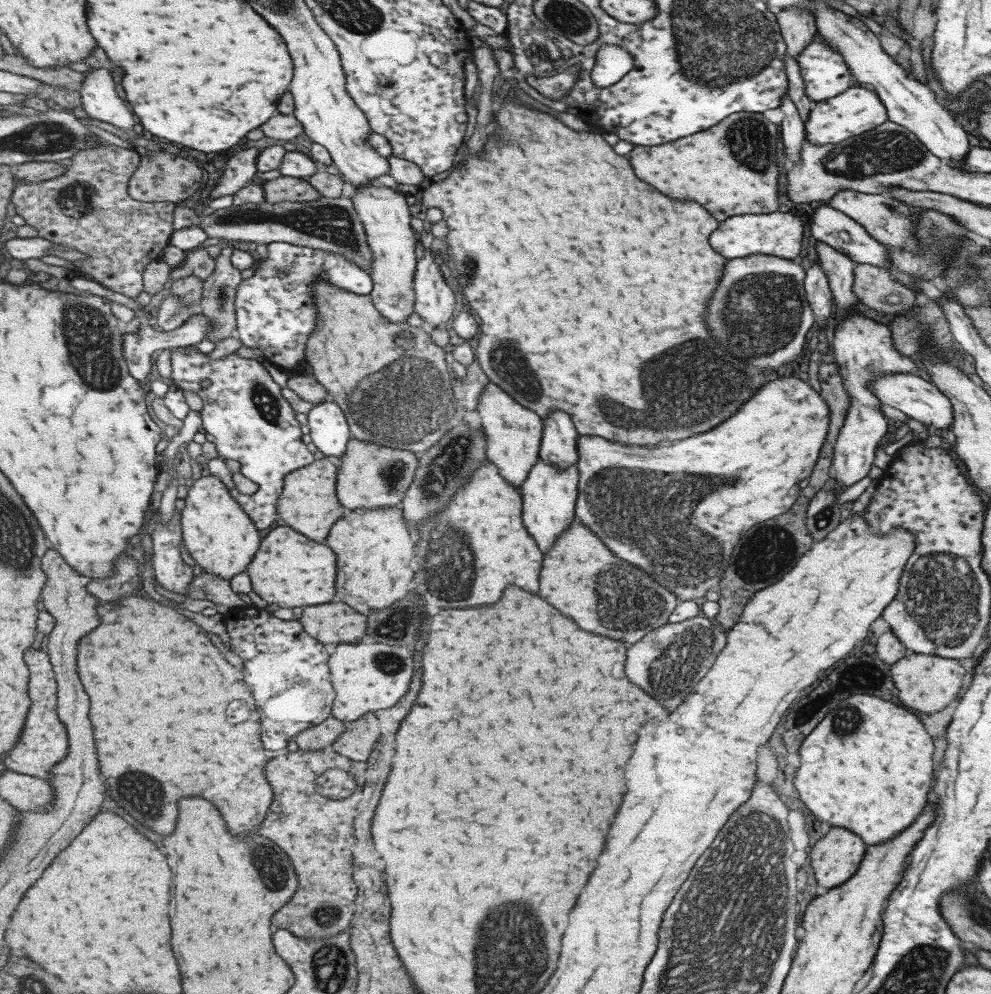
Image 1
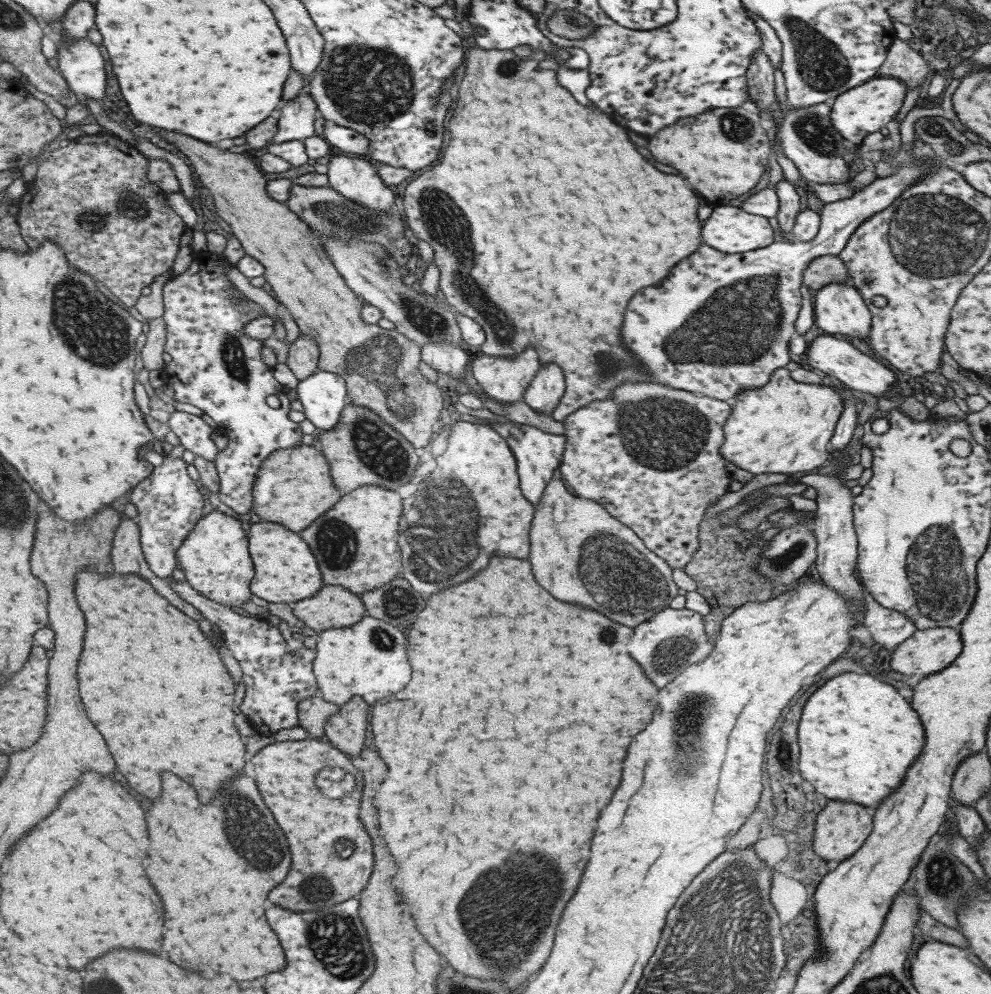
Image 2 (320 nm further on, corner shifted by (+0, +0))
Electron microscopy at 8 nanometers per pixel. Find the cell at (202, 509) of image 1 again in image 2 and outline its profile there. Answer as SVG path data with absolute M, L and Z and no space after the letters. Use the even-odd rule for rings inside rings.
M215 510L205 515L179 548L178 561L186 580L205 597L229 607L240 607L251 600L255 566L249 554L247 532L237 518Z

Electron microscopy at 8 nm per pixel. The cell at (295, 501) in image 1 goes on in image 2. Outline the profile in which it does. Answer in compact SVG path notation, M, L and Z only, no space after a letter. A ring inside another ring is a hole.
M300 444L298 447L275 451L262 464L257 475L253 510L269 522L285 524L293 532L305 530L321 514L331 510L344 495L335 486L330 461L323 451L317 450L313 445Z

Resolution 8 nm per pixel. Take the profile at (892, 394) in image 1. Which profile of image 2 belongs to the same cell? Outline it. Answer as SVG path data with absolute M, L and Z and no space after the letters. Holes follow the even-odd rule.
M823 333L822 335L816 335L811 340L811 342L809 342L809 347L807 348L806 354L807 355L805 356L805 358L807 359L807 365L810 366L811 370L812 369L819 370L823 374L826 374L827 376L830 376L830 377L833 377L833 378L839 380L841 383L843 383L848 388L858 391L861 394L868 393L868 394L873 395L875 397L876 396L883 396L885 393L888 393L893 388L898 389L899 393L901 392L901 390L898 388L898 373L893 368L890 368L890 367L887 368L885 366L882 366L879 362L869 358L869 356L865 356L865 354L861 353L857 348L853 347L853 345L851 345L851 343L849 343L848 341L845 341L842 339L837 339L835 336L828 335L827 333Z

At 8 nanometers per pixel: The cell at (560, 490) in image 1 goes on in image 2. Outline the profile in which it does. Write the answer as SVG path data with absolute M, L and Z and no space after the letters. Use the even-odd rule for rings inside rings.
M496 422L486 425L493 428L493 431L496 431L509 443L510 451L516 460L521 496L525 497L535 508L539 497L543 496L543 490L545 490L548 480L562 461L562 452L565 446L564 435L551 434L522 423L507 422L500 424Z

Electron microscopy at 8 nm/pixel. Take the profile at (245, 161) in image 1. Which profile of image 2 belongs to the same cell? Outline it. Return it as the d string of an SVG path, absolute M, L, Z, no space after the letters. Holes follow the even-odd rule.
M299 93L281 108L279 130L275 139L268 144L284 143L292 140L304 141L315 134L315 120L318 116L318 104L307 93Z

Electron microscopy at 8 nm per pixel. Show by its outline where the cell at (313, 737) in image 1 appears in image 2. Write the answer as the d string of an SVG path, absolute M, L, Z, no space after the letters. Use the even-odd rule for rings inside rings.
M322 696L307 697L298 706L299 726L307 730L309 736L317 739L326 734L326 722L338 710L339 706L325 700Z

